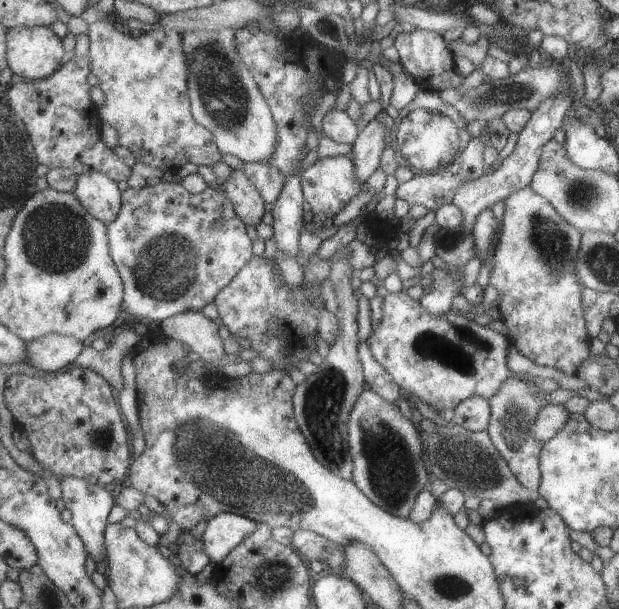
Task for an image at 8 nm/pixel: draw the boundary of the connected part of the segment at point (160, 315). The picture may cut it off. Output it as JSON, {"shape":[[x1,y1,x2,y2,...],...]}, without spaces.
{"shape":[[161,181,156,186,146,185,123,191,122,212,108,226,108,234,110,250,125,288,123,310,140,322,161,324,180,313,203,311,234,282,255,254,247,226,235,213,232,201,225,191,217,192,213,187,201,193,191,193,180,183]]}

